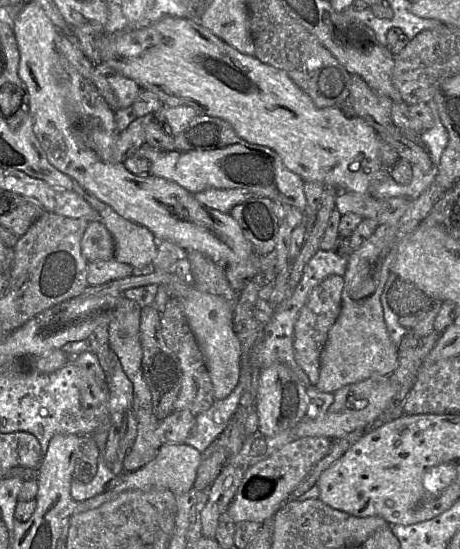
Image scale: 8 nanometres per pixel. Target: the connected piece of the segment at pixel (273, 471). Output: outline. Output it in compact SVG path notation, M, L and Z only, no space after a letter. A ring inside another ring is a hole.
M303 437L283 445L249 467L226 510L233 522L253 521L261 525L273 518L299 483L328 454L331 445L332 439L327 437Z

